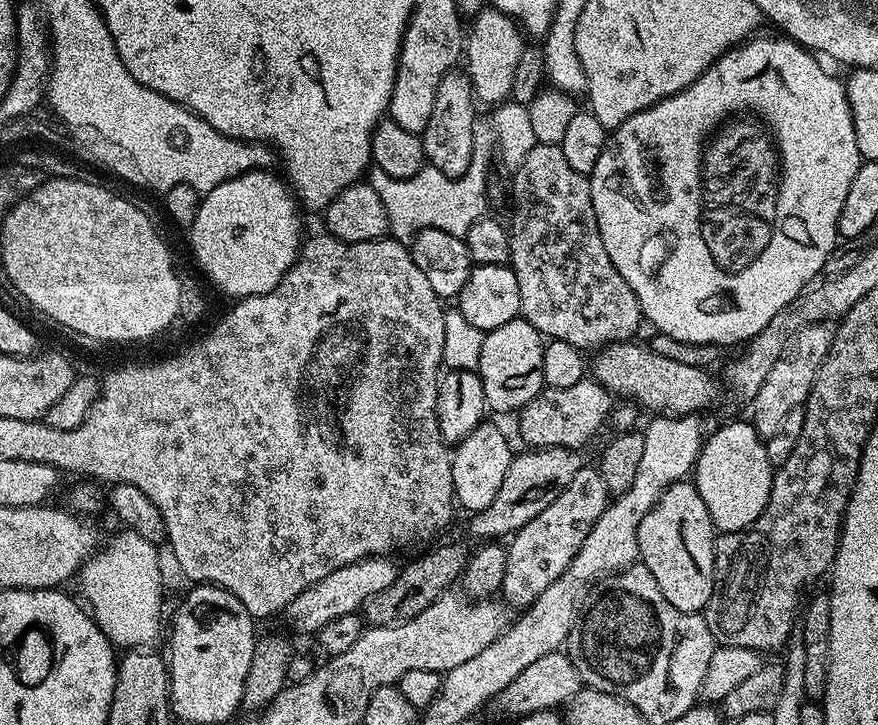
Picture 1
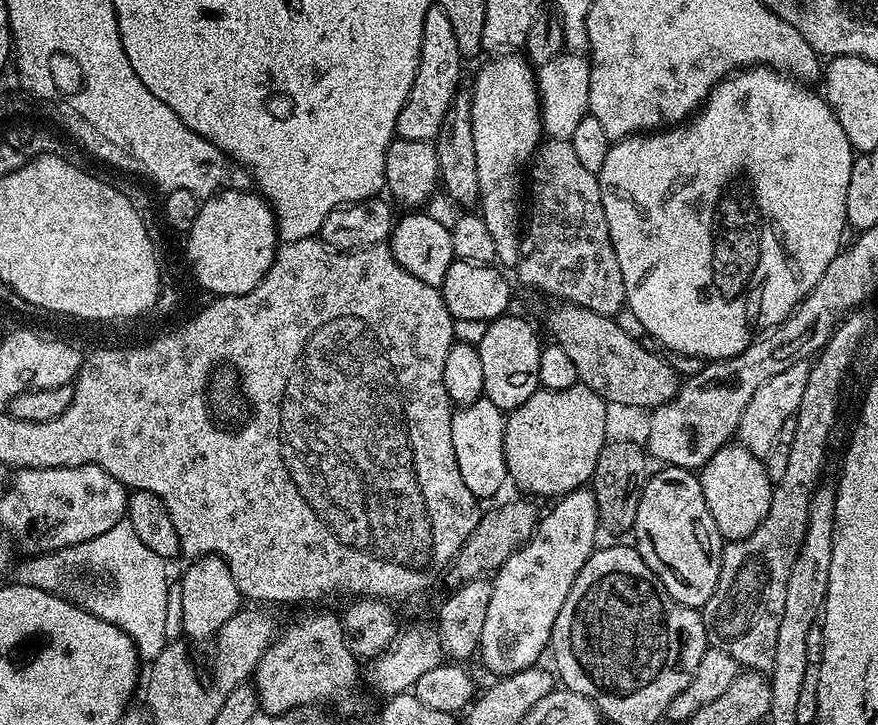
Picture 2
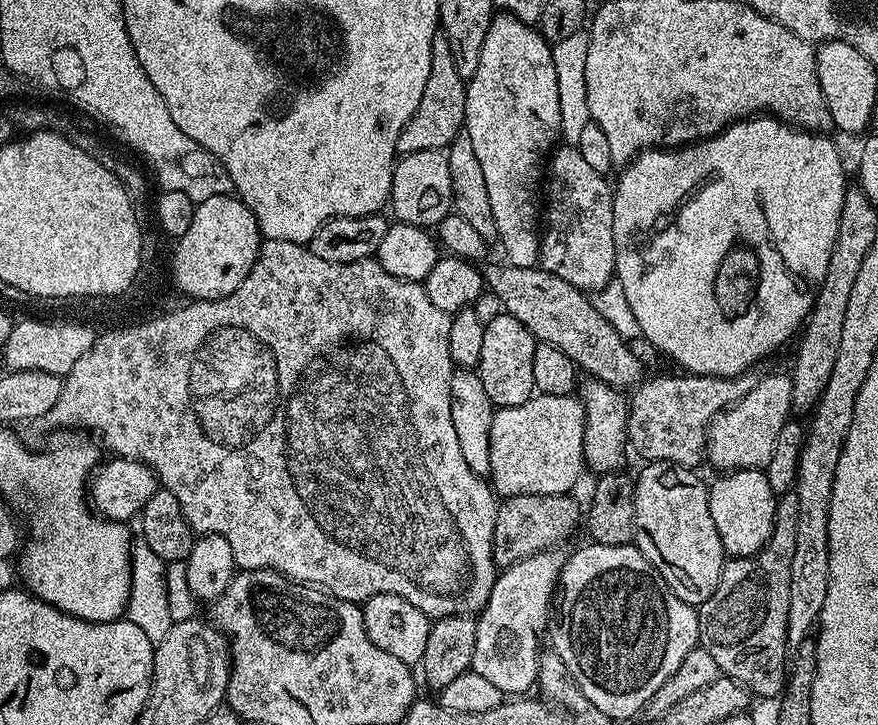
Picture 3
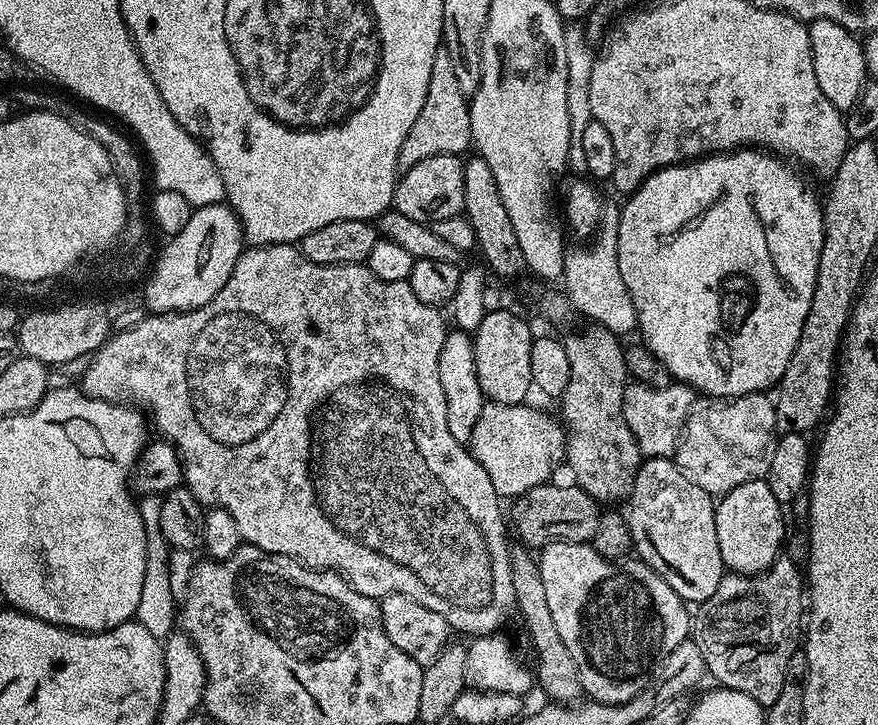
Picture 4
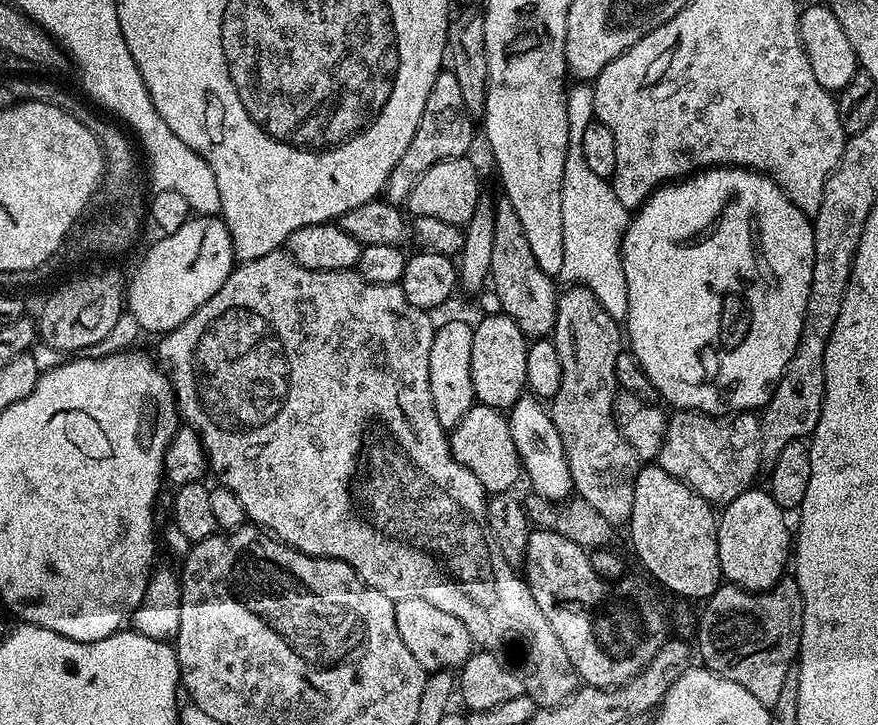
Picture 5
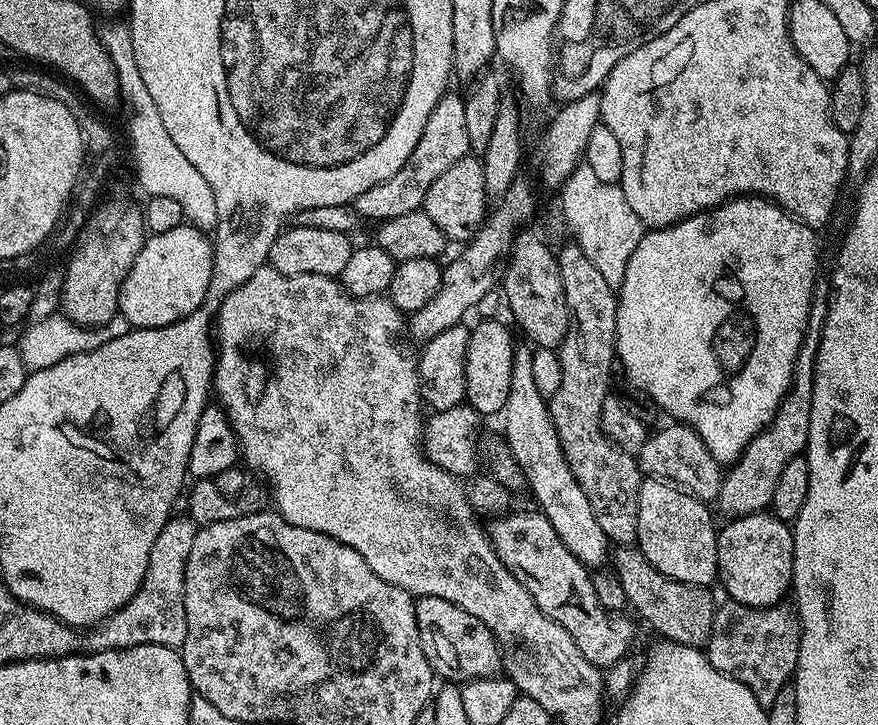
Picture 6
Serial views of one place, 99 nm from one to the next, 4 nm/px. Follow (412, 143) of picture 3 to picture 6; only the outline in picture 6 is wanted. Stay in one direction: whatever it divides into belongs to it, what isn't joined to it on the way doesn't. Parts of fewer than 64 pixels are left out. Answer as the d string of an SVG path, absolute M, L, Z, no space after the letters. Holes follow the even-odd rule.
M449 90L440 99L438 106L430 110L430 118L426 118L426 130L418 146L414 146L414 154L410 154L406 166L402 166L402 170L398 170L398 174L394 174L386 182L370 186L366 194L358 194L358 198L354 201L356 213L365 221L383 222L390 218L398 218L402 214L421 211L424 207L426 190L430 190L430 186L445 170L450 170L454 162L469 155L469 152L470 137L466 135L464 96L455 90Z

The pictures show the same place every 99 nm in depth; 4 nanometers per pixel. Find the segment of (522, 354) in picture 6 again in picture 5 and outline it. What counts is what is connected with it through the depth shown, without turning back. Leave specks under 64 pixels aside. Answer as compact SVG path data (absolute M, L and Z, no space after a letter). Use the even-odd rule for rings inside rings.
M525 394L512 404L507 417L523 475L532 483L531 491L547 500L559 502L569 499L574 492L570 466L566 462L562 438L558 434L558 426L554 426L551 411L537 397Z

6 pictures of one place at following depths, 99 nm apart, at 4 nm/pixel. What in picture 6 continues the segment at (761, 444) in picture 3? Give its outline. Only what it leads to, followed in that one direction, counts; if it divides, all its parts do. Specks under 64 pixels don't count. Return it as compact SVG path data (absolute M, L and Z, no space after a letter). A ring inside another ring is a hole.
M679 422L669 423L669 428L661 427L661 432L653 431L646 438L638 454L640 471L645 477L667 480L668 483L681 487L697 499L713 501L721 490L723 480L722 466L712 457L710 450L698 438L690 426Z

